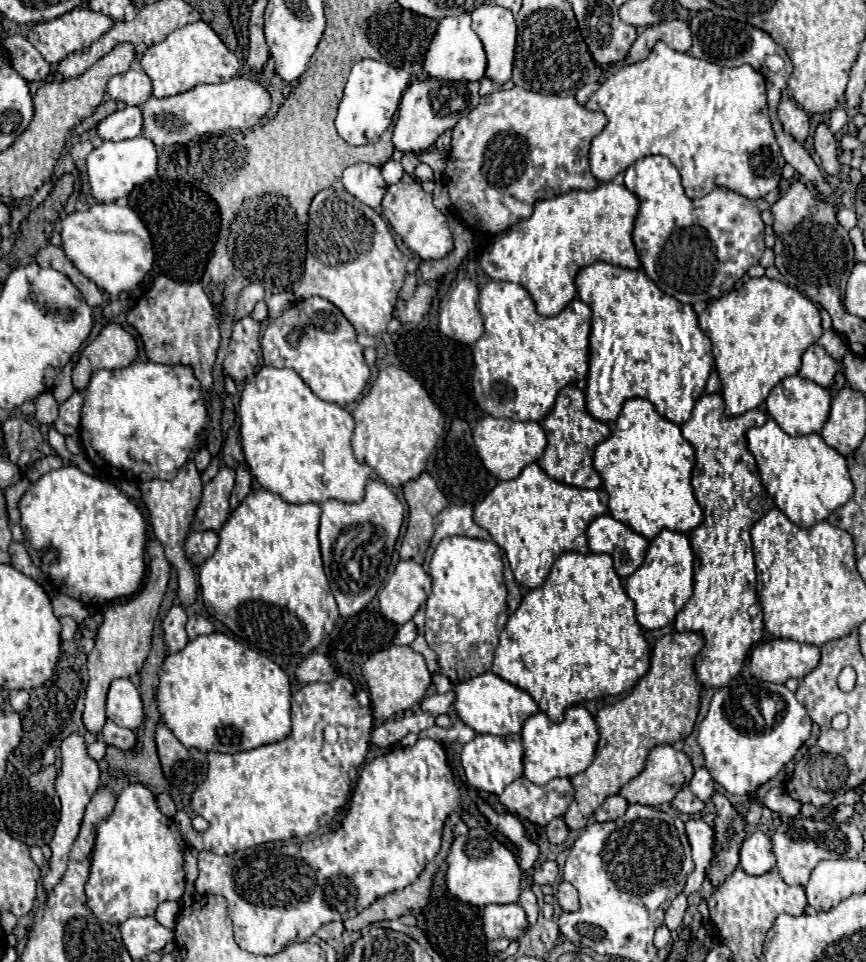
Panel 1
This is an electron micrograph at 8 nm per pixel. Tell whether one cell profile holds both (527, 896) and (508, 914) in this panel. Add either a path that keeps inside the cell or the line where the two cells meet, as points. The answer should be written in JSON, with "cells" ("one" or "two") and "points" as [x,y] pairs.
{"cells":"two","points":[[519,902],[519,904],[524,908],[529,929]]}

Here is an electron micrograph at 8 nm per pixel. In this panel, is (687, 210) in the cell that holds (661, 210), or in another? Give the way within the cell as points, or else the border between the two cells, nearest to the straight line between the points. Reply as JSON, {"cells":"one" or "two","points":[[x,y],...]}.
{"cells":"one","points":[[674,209]]}

